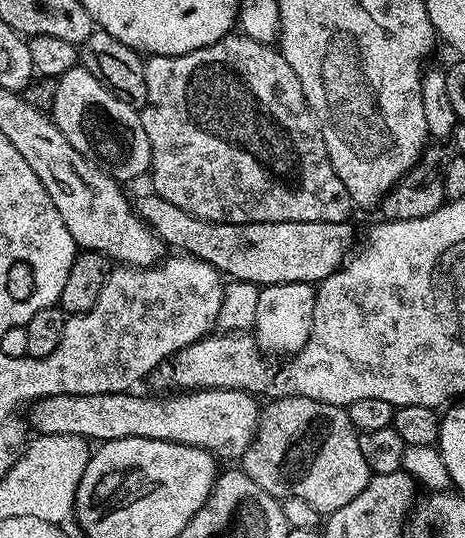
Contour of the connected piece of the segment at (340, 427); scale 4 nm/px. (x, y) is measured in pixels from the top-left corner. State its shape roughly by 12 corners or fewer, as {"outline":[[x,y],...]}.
{"outline":[[345,406],[261,407],[240,468],[329,516],[372,477]]}

